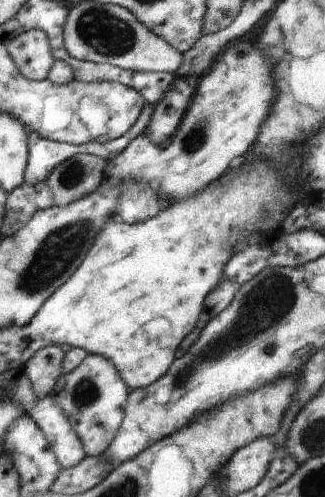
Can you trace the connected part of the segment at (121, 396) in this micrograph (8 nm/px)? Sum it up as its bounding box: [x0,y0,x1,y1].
[51,353,129,456]

